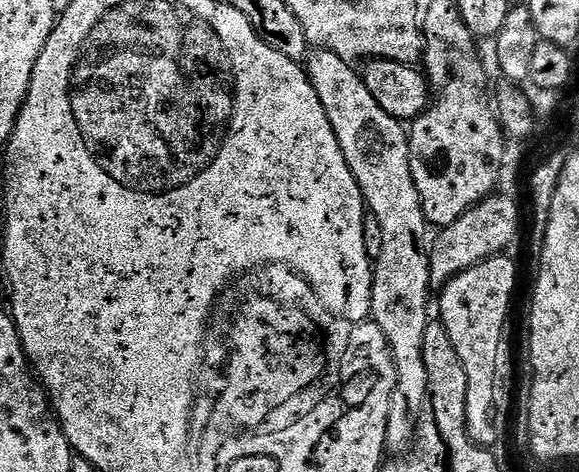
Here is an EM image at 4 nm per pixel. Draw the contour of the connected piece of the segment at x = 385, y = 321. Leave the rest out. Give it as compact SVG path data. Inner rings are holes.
M314 49L307 58L307 73L319 96L319 104L323 104L323 112L327 112L327 120L331 120L335 140L339 140L339 148L343 148L343 156L351 168L351 176L355 176L359 184L368 213L373 214L375 220L379 220L383 230L383 252L375 259L373 268L371 318L382 329L394 356L397 383L391 396L390 415L387 416L385 449L390 455L397 456L414 445L421 409L427 396L427 364L423 362L423 332L427 332L427 324L431 320L429 314L431 227L423 216L419 188L415 188L415 180L411 174L409 135L406 127L398 119L383 112L383 108L379 108L375 96L367 92L367 84L363 84L354 63L343 61L335 52Z

